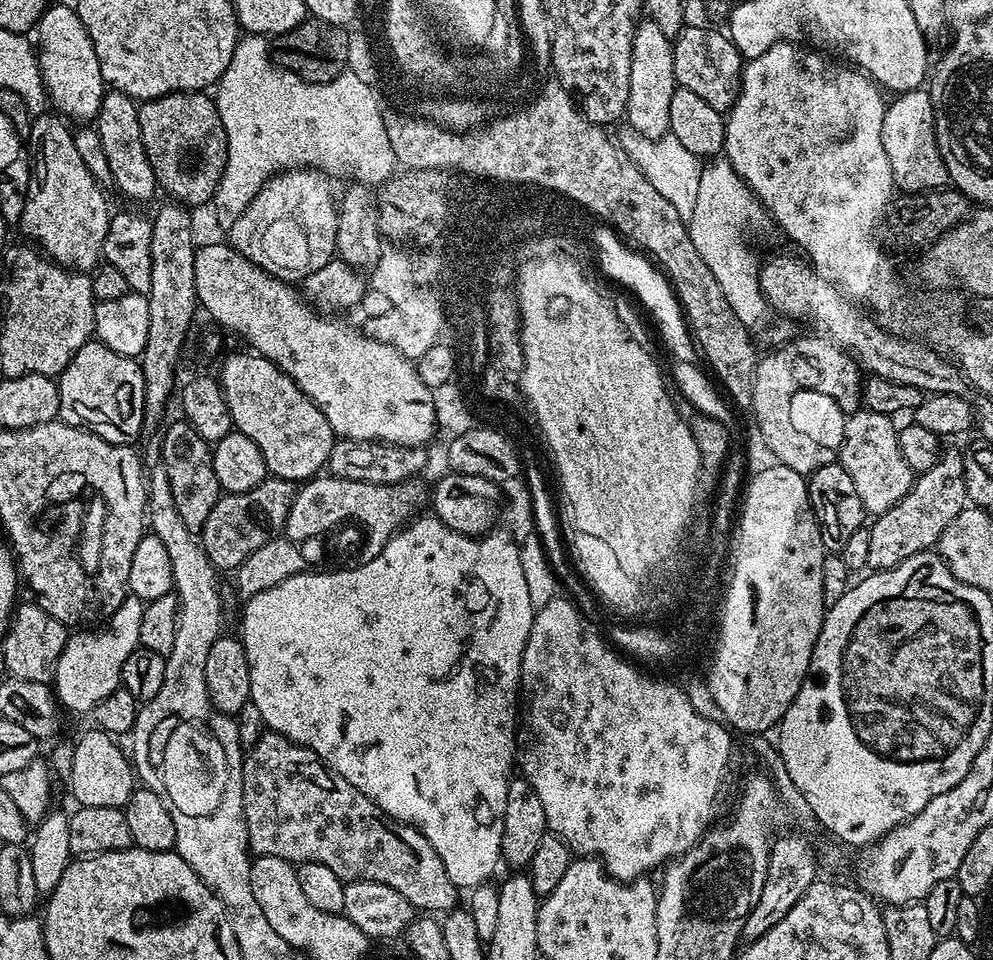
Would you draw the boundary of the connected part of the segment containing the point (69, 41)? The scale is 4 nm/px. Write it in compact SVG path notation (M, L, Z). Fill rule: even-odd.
M71 3L56 4L53 8L51 5L45 7L40 15L39 32L40 73L44 79L44 91L51 107L69 121L95 121L102 106L106 85L102 78L98 54L94 54L94 42L90 42L90 34L86 26L82 26L82 18L78 18L75 7Z

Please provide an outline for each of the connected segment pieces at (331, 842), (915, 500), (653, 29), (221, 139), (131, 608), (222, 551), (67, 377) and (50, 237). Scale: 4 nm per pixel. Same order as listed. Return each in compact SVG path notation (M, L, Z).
M265 730L254 747L247 749L244 757L244 813L248 831L248 847L256 856L273 856L288 860L293 866L306 862L322 862L334 870L345 882L365 880L390 886L412 904L413 909L424 914L443 914L457 907L456 883L446 874L442 858L426 842L416 828L388 816L362 790L350 786L342 774L328 767L314 750L302 747L282 734Z
M945 451L940 461L930 470L919 473L912 481L912 488L890 510L871 521L870 558L868 568L884 572L887 568L906 562L919 552L935 549L940 542L942 530L958 518L960 511L966 506L968 491L964 481L964 457L959 451Z
M644 18L637 23L630 58L630 98L626 124L636 134L649 136L650 139L658 139L669 133L670 98L674 98L674 90L678 87L672 45L673 41L666 34L662 34L662 30L658 30L654 21Z
M193 90L143 101L138 107L138 126L142 126L142 146L146 146L146 158L150 158L159 191L169 192L173 201L184 206L209 203L228 157L226 130L215 99L207 91Z
M129 593L105 626L75 631L57 660L52 686L63 709L91 713L104 698L121 685L121 670L126 658L141 645L142 614L145 601Z
M269 476L254 490L223 493L200 529L203 550L212 564L222 572L235 571L252 552L275 537L289 516L295 489L293 481Z
M95 338L88 341L70 358L66 370L58 377L60 385L60 415L59 419L70 426L86 428L101 436L111 444L135 445L136 439L144 432L144 380L139 359L122 354L114 354L110 346Z
M45 110L33 119L32 128L26 133L32 177L26 210L22 210L18 228L30 239L37 240L32 242L39 245L43 255L53 264L88 274L101 263L110 211L104 197L105 189L93 178L90 170L86 170L86 162L82 162L78 146L74 146L73 129L67 126L59 115Z

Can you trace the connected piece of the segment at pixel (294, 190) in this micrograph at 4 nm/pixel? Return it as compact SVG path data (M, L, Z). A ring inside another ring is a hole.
M285 170L271 176L263 188L252 201L250 206L246 206L246 210L238 218L238 222L234 222L232 228L227 229L226 240L233 248L238 249L242 256L245 256L250 262L259 264L262 270L266 270L271 276L276 276L280 280L289 282L303 282L310 274L314 274L314 270L322 270L322 266L326 266L326 262L330 262L337 255L336 250L336 218L338 215L338 204L332 200L332 188L328 185L329 177L319 170Z

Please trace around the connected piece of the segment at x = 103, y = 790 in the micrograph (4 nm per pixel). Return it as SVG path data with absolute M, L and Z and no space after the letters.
M101 730L93 731L86 733L74 744L73 768L66 777L67 783L72 783L72 796L81 808L86 806L123 808L134 791L134 765L126 755L125 749L123 752L111 735Z

